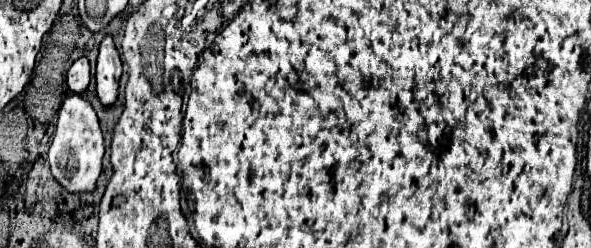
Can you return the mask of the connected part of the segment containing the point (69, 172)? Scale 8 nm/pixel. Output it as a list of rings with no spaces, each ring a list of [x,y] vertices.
[[[69,94],[59,110],[59,120],[53,136],[53,144],[49,148],[49,164],[53,176],[69,190],[69,192],[89,192],[95,190],[95,182],[101,174],[101,158],[103,158],[103,134],[99,118],[93,106],[81,98],[79,94]]]

